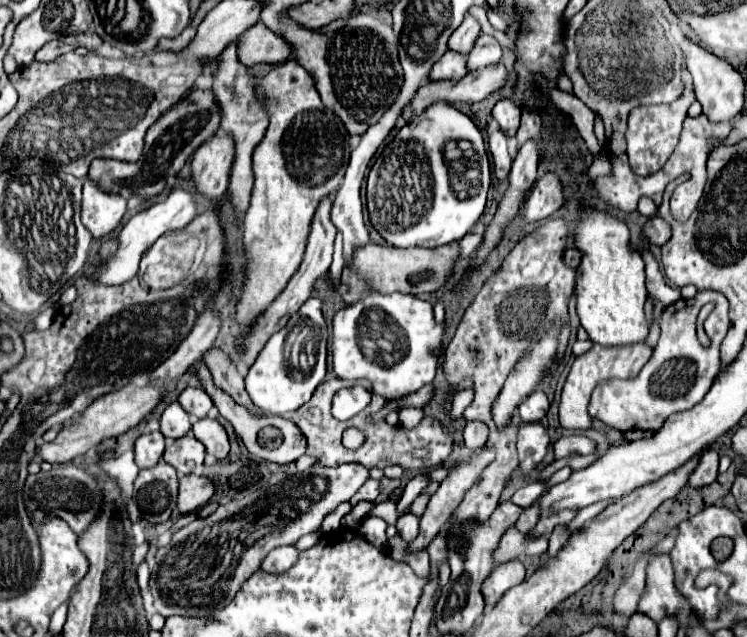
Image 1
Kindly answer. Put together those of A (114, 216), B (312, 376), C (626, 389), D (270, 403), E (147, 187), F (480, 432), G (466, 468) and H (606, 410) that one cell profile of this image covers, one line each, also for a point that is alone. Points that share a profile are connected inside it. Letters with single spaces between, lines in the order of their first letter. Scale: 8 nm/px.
A
B D
C H
E
F
G

